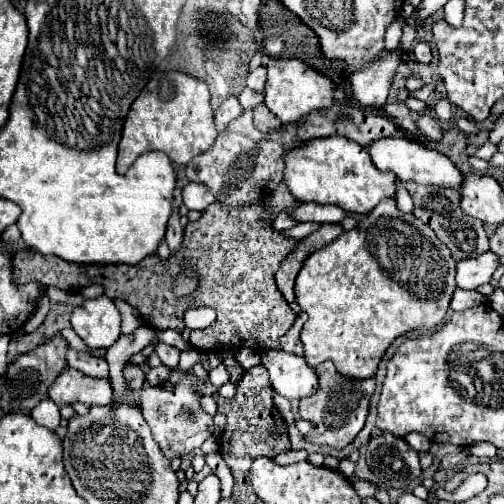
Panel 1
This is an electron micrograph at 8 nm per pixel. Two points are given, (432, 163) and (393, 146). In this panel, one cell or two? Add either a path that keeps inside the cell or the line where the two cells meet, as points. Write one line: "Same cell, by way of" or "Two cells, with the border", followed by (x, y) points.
Same cell, by way of (412, 160)

